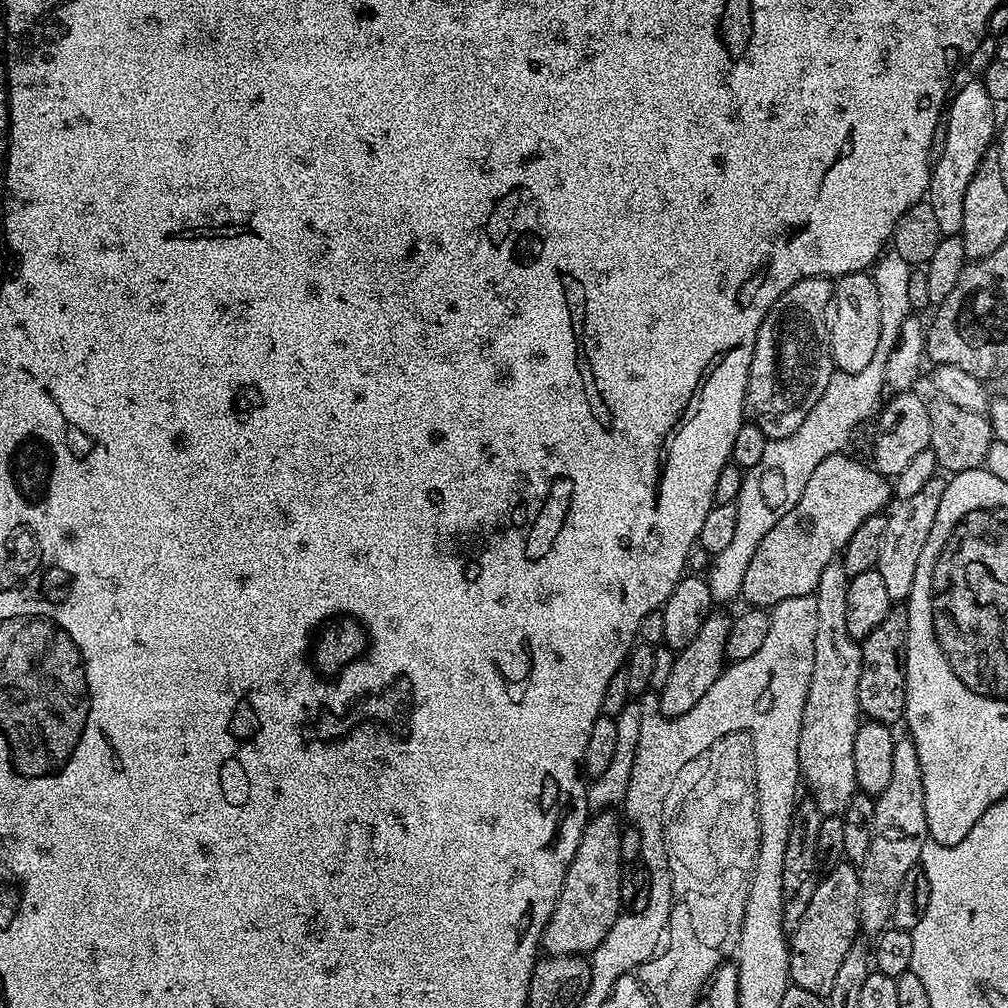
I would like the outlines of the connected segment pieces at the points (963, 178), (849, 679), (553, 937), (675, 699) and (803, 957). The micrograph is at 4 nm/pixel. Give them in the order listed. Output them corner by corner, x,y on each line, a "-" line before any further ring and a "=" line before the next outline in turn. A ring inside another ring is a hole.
976,78
960,89
955,89
950,103
946,108
946,147
942,150
942,159
931,165
928,177
928,191
926,203
938,222
938,230
944,236
955,236
962,230
962,210
966,207
966,186
970,186
970,178
978,170
982,158
989,155
994,137
998,132
996,120
997,105
986,94
983,79
-
956,96
956,97
955,97
=
833,562
822,570
822,578
818,578
818,586
815,590
815,598
818,602
818,634
814,634
814,670
810,678
810,686
806,694
806,706
802,710
802,734
798,734
798,762
800,763
800,774
803,783
808,784
807,795
820,807
825,816
834,816
843,813
844,808
850,802
850,798
856,795
858,789
856,786
856,775
854,774
854,734
858,734
862,723
862,713
858,706
858,674
860,673
860,645
846,630
846,590
850,577
846,574
843,563
=
615,811
597,812
582,830
578,850
566,870
558,902
544,928
542,948
550,956
591,954
610,934
610,926
622,915
620,906
620,833
622,823
=
713,610
702,622
702,630
694,634
694,642
676,652
674,667
666,678
666,686
658,689
658,710
661,715
669,718
681,716
696,705
698,698
702,698
702,694
706,694
714,682
718,682
726,667
726,634
730,634
731,625
729,617
724,617
719,610
=
842,862
821,875
816,883
814,898
810,898
810,906
806,906
806,914
802,914
790,932
788,975
795,987
828,997
850,946
857,943
856,932
861,931
859,901
860,873
857,865

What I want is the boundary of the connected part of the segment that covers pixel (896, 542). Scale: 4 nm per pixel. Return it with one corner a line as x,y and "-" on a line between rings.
937,478
926,482
918,494
899,501
887,513
886,534
882,538
882,554
878,554
876,568
882,574
886,590
893,602
907,601
914,586
914,570
918,570
918,558
922,554
922,546
926,546
926,538
930,538
930,530
934,526
934,518
938,515
938,505
942,502
945,481

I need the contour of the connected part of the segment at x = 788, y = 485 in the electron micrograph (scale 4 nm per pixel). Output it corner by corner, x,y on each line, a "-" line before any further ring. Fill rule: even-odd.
894,250
885,251
876,261
871,277
878,288
881,332
873,360
857,373
833,371
830,382
826,382
826,390
822,390
822,398
818,398
818,402
814,402
814,410
806,414
806,422
802,422
802,426
798,426
798,430
794,430
794,434
786,438
769,440
758,466
744,472
740,492
736,495
738,519
733,540
721,554
713,557
710,562
712,564
708,572
706,571
706,579
715,603
728,602
740,596
743,575
750,566
758,543
770,530
774,530
774,526
784,515
794,510
798,498
802,498
802,490
806,490
806,481
810,474
814,474
814,466
818,466
822,458
843,453
847,449
844,447
847,446
848,439
855,434
856,427
881,407
882,397
886,392
884,364
900,336
902,322
906,322
912,312
908,289
913,269
913,265
908,264
906,258
902,258
902,254

